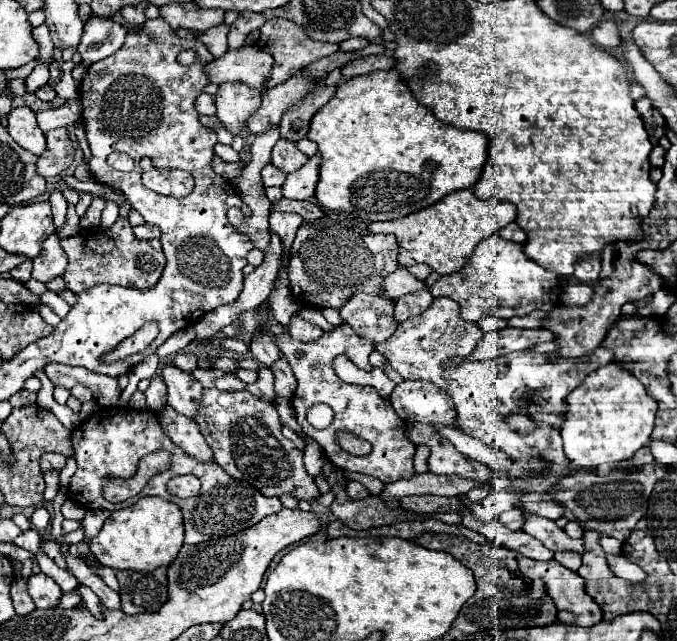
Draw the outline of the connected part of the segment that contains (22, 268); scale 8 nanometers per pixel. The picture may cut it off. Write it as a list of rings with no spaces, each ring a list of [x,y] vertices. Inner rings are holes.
[[[26,260],[24,264],[16,266],[10,270],[10,276],[22,284],[26,284],[30,280],[30,274],[32,274],[32,260]]]

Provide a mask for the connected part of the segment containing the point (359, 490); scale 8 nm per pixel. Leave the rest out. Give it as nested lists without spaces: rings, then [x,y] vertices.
[[[350,480],[350,482],[348,482],[346,492],[348,492],[350,498],[366,498],[366,496],[370,494],[370,492],[366,490],[366,486],[362,486],[362,484],[356,482],[356,480]]]

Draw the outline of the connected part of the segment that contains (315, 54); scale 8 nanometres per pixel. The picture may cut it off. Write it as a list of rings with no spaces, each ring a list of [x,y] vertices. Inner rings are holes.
[[[270,18],[260,28],[260,40],[256,42],[256,46],[262,48],[264,52],[268,52],[274,58],[272,74],[270,74],[270,80],[266,84],[268,88],[284,82],[294,72],[306,68],[308,64],[316,62],[318,58],[324,58],[324,56],[334,54],[340,48],[340,44],[336,44],[336,42],[316,42],[316,40],[308,38],[308,34],[304,34],[304,30],[300,30],[300,26],[296,26],[292,20],[286,20],[286,18]]]

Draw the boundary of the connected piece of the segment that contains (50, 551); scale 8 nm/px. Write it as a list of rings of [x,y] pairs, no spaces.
[[[44,542],[42,548],[44,548],[44,552],[46,552],[46,554],[48,554],[48,556],[50,556],[50,558],[52,558],[60,568],[67,568],[64,554],[62,554],[58,542]]]

